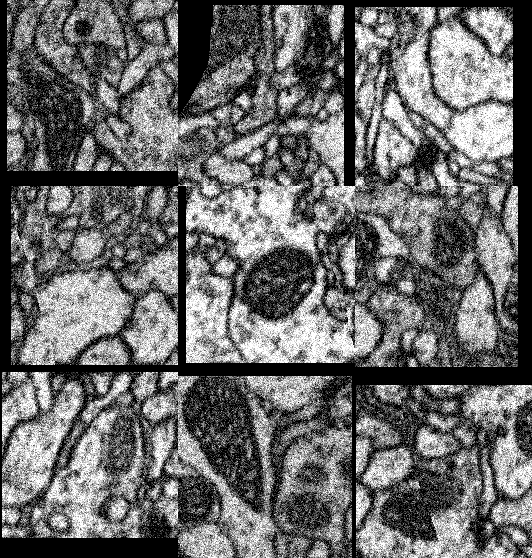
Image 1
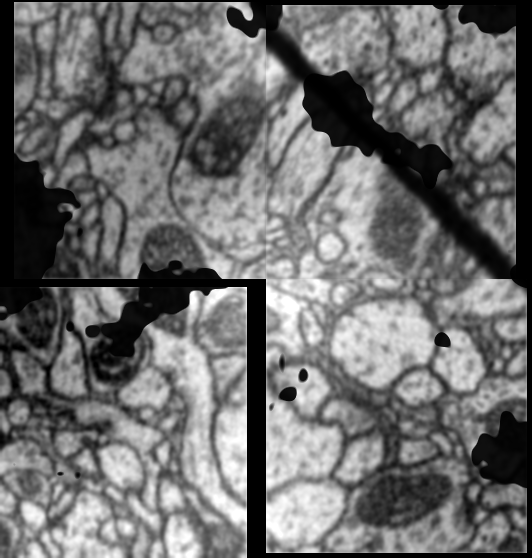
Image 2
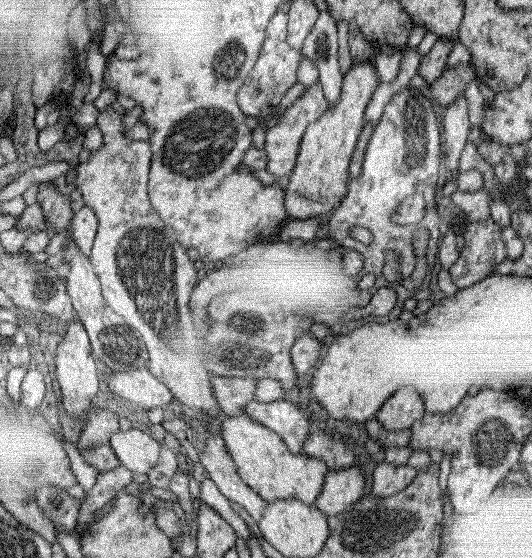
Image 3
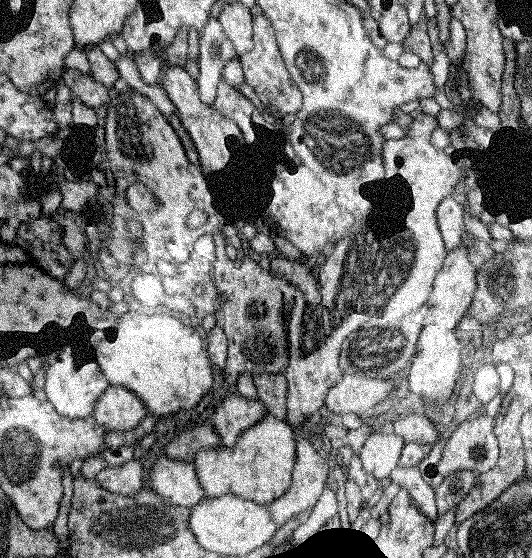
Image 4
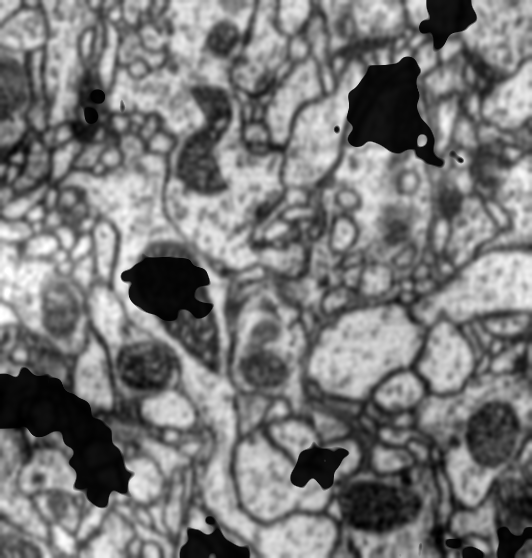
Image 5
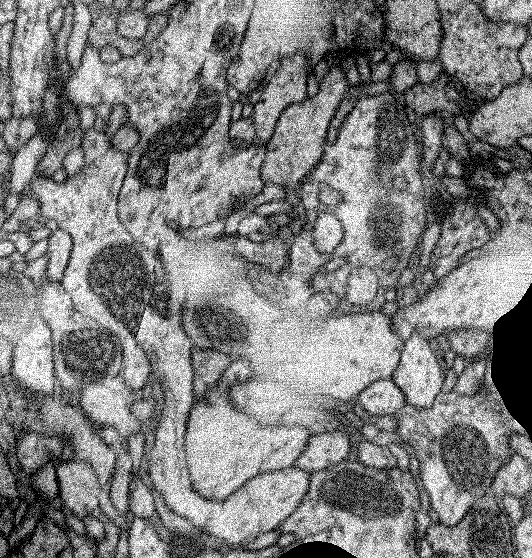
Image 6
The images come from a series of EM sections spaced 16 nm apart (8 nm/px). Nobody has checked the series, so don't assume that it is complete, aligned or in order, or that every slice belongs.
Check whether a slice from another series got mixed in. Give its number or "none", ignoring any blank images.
none

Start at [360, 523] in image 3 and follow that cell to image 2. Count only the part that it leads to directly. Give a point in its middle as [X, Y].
[414, 511]

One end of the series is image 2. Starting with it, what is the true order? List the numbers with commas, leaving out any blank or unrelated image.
2, 6, 5, 1, 4, 3

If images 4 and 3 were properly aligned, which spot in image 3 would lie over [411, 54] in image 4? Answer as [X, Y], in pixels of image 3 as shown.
[125, 45]

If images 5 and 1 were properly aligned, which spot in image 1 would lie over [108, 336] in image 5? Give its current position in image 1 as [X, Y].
[495, 273]

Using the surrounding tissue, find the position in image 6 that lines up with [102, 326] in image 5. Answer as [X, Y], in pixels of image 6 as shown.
[48, 313]

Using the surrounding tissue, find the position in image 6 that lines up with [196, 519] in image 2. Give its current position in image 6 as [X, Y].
[161, 523]

